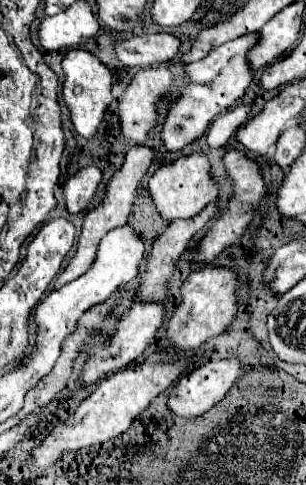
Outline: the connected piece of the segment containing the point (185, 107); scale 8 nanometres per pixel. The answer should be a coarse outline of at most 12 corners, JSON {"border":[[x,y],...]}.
{"border":[[258,34],[186,66],[162,128],[168,152],[196,140],[254,80]]}

